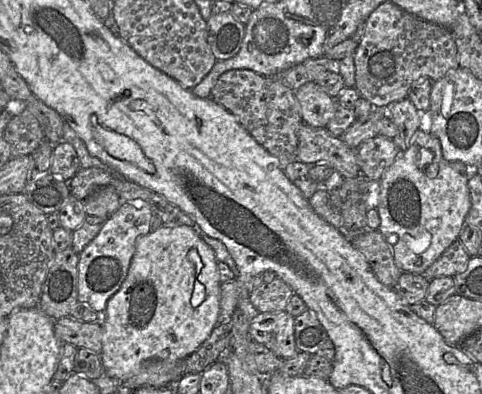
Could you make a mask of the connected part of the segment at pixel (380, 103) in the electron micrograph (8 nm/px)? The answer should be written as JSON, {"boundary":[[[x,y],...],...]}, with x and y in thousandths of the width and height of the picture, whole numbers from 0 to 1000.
{"boundary":[[[809,3],[788,10],[757,53],[757,81],[743,109],[743,117],[734,132],[734,165],[737,165],[737,223],[745,234],[747,244],[763,254],[780,274],[799,274],[817,259],[830,256],[844,246],[853,216],[867,206],[871,198],[888,198],[896,208],[915,201],[938,175],[952,170],[952,147],[948,132],[948,117],[942,91],[932,71],[923,71],[915,63],[894,58],[834,25],[824,13]]]}

